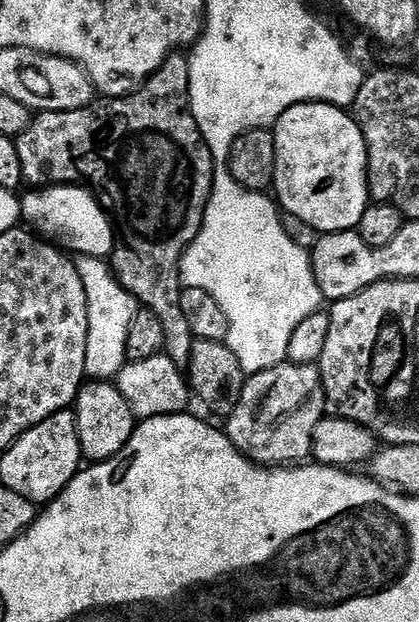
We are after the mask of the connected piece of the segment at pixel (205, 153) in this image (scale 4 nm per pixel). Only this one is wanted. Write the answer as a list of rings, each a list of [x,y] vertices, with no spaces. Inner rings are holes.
[[[182,52],[171,53],[170,57],[166,59],[166,63],[151,78],[147,78],[145,83],[139,86],[133,94],[128,94],[124,98],[111,98],[103,101],[103,103],[103,106],[98,106],[99,104],[85,106],[83,110],[39,113],[31,121],[30,127],[23,134],[19,134],[16,139],[18,151],[20,152],[22,176],[34,188],[81,184],[97,195],[103,207],[113,215],[117,222],[112,269],[118,277],[118,283],[145,309],[156,312],[156,316],[160,316],[160,320],[164,324],[164,336],[166,337],[165,353],[169,354],[170,359],[177,366],[186,368],[190,365],[190,347],[194,345],[196,339],[193,332],[188,328],[188,320],[184,320],[184,312],[180,312],[180,296],[183,291],[183,287],[180,285],[180,267],[183,254],[192,245],[195,236],[202,230],[206,205],[210,199],[210,194],[214,191],[214,157],[210,155],[210,150],[206,147],[206,141],[202,139],[202,133],[196,124],[196,120],[190,115],[190,64],[187,55]]]

